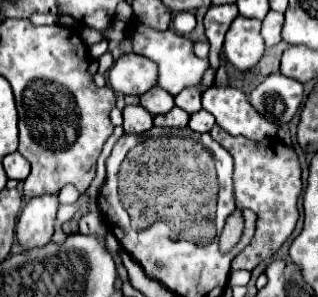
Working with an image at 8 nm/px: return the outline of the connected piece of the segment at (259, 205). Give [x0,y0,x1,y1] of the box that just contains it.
[210,126,302,270]

